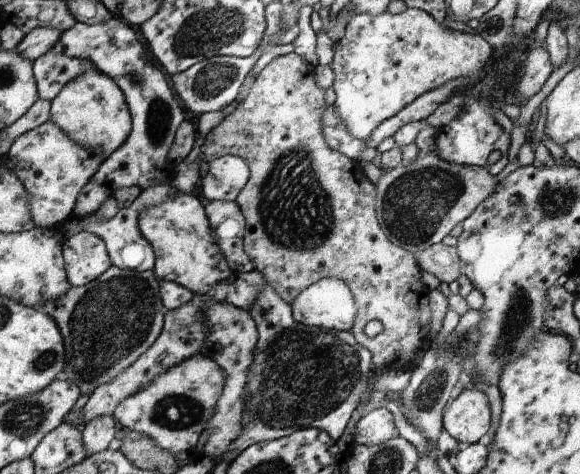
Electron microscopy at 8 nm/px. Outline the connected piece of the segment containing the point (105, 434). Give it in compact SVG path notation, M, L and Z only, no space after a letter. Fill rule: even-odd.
M99 416L99 418L84 424L81 431L87 447L87 456L108 449L118 427L115 416Z

